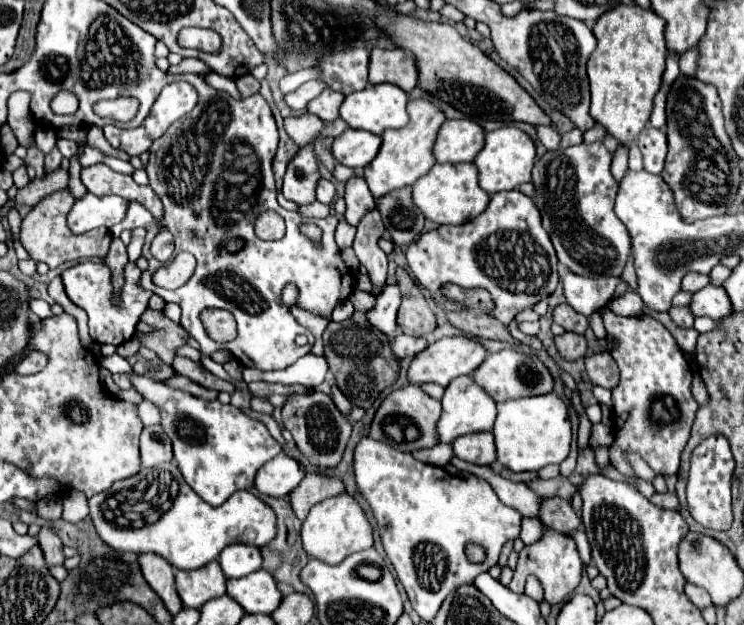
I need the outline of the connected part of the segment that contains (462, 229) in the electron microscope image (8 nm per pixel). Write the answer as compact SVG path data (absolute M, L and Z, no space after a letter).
M519 190L493 194L487 210L461 226L439 226L421 234L421 238L407 248L407 264L417 282L425 286L445 310L457 310L453 302L447 302L439 294L439 288L445 282L489 290L497 306L493 314L503 324L509 324L523 308L531 308L547 298L557 288L559 280L557 256L549 234L541 226L539 210L533 200Z

